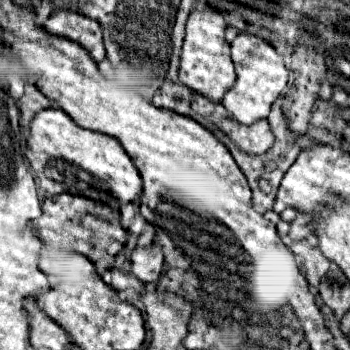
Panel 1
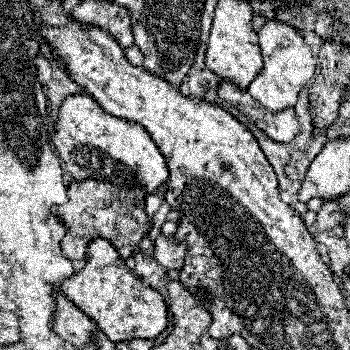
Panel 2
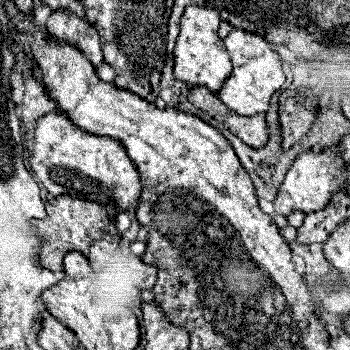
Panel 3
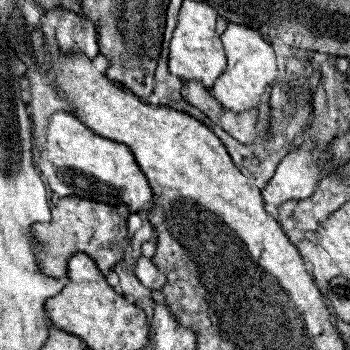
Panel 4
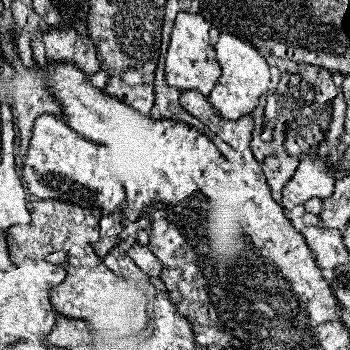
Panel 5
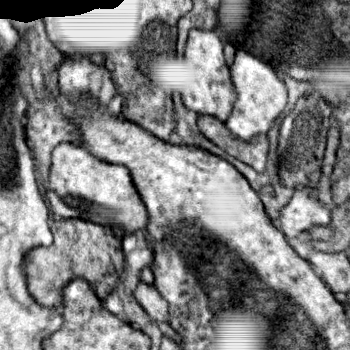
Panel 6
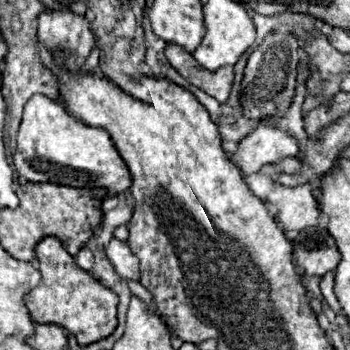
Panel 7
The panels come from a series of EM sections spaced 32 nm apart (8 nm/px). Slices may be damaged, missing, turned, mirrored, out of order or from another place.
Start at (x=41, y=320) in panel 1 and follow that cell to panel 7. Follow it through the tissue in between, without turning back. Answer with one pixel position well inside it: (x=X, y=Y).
(x=53, y=341)

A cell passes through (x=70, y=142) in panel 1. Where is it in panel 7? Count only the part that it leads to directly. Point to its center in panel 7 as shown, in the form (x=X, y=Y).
(x=53, y=148)

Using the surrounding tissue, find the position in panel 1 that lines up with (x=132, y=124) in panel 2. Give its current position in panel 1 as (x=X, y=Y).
(x=106, y=137)

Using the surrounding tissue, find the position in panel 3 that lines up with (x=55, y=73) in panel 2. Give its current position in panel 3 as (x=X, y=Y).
(x=28, y=91)

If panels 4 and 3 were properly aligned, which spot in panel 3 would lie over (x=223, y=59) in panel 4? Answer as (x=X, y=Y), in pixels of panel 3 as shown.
(x=228, y=61)

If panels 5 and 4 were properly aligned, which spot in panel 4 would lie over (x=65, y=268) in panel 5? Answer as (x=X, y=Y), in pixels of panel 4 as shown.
(x=63, y=281)

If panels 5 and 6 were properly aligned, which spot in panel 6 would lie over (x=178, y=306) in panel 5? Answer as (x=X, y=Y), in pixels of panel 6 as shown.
(x=184, y=346)

